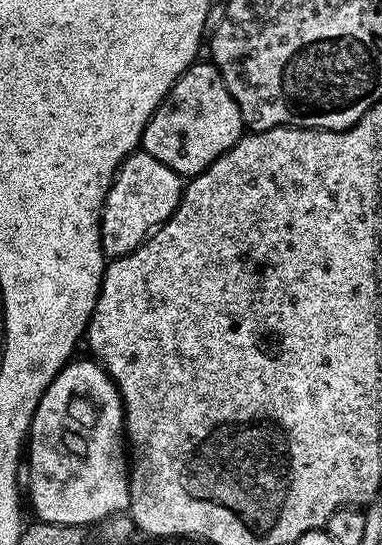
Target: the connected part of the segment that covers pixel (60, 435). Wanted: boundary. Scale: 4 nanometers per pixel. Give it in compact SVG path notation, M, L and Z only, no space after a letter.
M70 360L59 371L59 375L55 375L43 399L39 399L39 407L33 412L27 438L27 501L28 504L29 501L33 504L36 516L42 521L90 527L89 525L104 523L128 510L131 500L131 465L127 460L125 409L121 406L117 384L96 360L77 360Z

